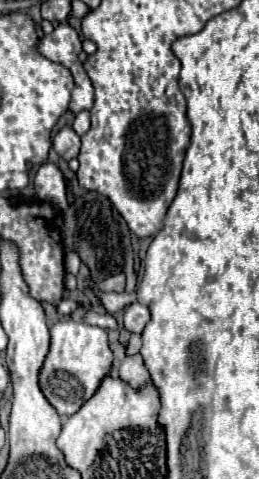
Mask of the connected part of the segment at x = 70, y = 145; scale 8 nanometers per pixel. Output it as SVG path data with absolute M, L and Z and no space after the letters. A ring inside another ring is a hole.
M64 126L58 130L58 134L54 136L54 146L56 154L64 160L76 158L80 152L80 136L72 130L72 126Z

